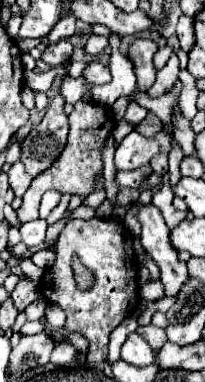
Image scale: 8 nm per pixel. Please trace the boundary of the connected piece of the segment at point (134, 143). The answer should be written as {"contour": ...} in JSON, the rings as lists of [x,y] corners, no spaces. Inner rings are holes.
{"contour":[[[165,128],[153,138],[141,136],[139,132],[129,132],[115,150],[117,170],[135,170],[147,166],[153,156],[171,152],[171,132]]]}

